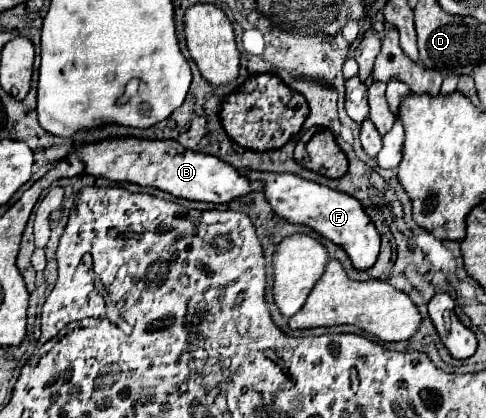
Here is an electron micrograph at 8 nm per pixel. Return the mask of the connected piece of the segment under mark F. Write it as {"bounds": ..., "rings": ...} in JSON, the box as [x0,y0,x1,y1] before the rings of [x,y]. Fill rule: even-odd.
{"bounds":[248,172,380,270],"rings":[[[248,172],[248,176],[256,178],[264,184],[264,196],[280,218],[284,218],[292,224],[306,224],[320,236],[342,246],[348,252],[352,264],[360,270],[364,270],[376,262],[378,250],[380,250],[380,234],[376,232],[374,224],[364,214],[364,210],[356,198],[352,198],[350,194],[340,194],[338,190],[332,190],[328,186],[320,186],[316,182],[304,180],[290,172],[284,172],[284,174]]]}

